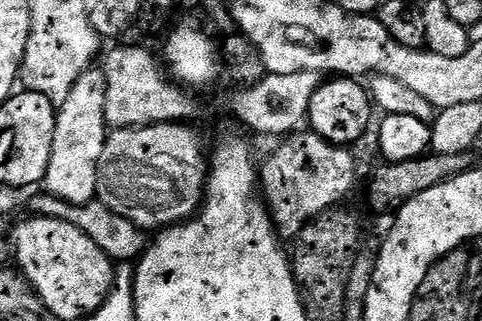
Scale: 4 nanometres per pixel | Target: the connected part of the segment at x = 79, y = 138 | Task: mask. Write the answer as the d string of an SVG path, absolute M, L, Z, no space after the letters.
M91 70L81 76L68 94L68 98L57 109L56 138L52 142L52 158L44 188L49 195L56 196L72 205L91 203L98 195L98 163L108 135L106 123L106 78L101 71Z

